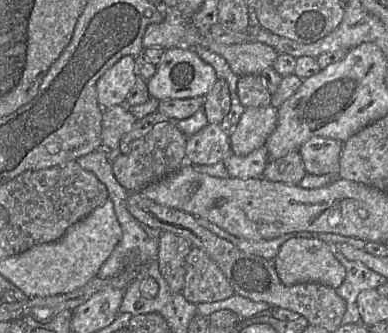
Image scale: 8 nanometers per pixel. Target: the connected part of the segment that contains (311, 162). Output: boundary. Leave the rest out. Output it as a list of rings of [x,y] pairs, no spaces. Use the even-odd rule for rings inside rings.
[[[313,136],[303,143],[298,152],[308,174],[338,175],[343,142],[320,136]]]

